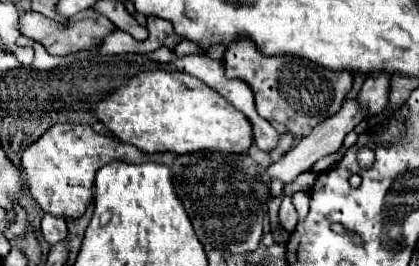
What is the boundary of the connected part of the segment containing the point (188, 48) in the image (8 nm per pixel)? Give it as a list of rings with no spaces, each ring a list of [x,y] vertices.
[[[183,40],[177,48],[175,48],[177,56],[189,56],[189,54],[203,54],[203,48],[199,48],[195,42],[191,40]]]

